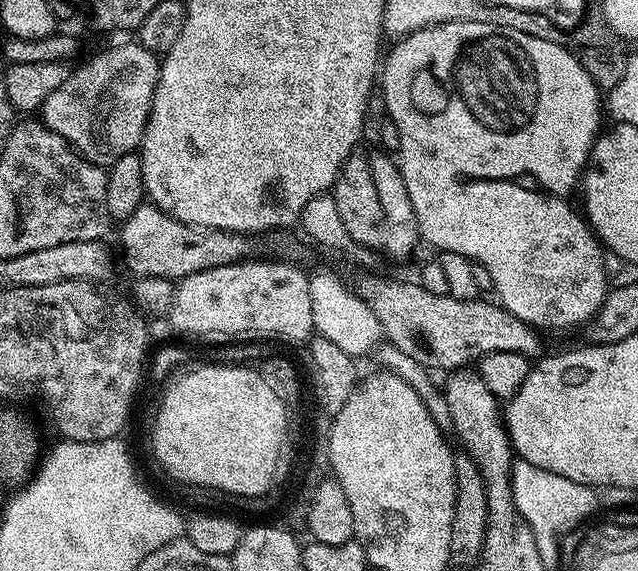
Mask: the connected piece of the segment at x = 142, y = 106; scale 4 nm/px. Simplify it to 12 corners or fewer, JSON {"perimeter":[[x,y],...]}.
{"perimeter":[[113,45],[40,120],[93,165],[140,146],[158,54]]}

